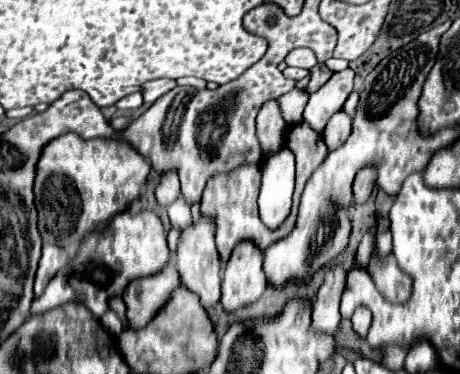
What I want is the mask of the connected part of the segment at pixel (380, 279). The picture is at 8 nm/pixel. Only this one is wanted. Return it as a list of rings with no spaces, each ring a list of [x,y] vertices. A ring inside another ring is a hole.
[[[373,249],[369,261],[369,273],[377,289],[389,303],[407,303],[407,297],[411,297],[411,277],[407,277],[407,273],[399,269],[393,252],[389,253],[385,261],[379,261]]]

